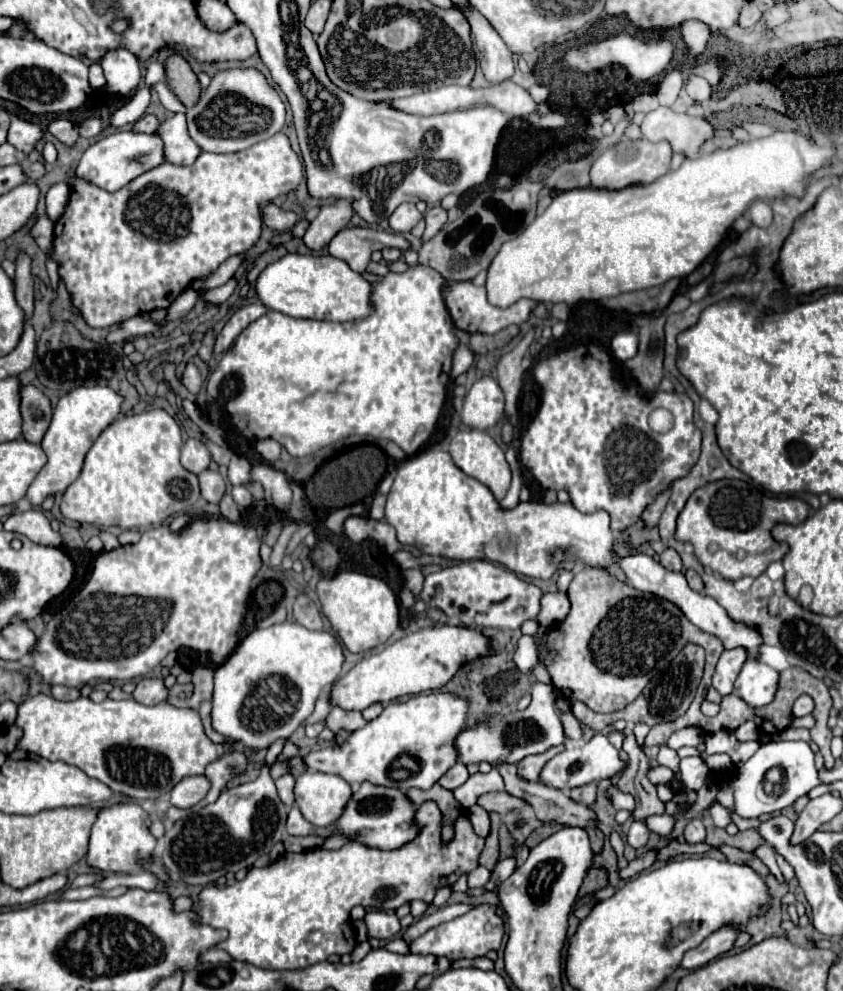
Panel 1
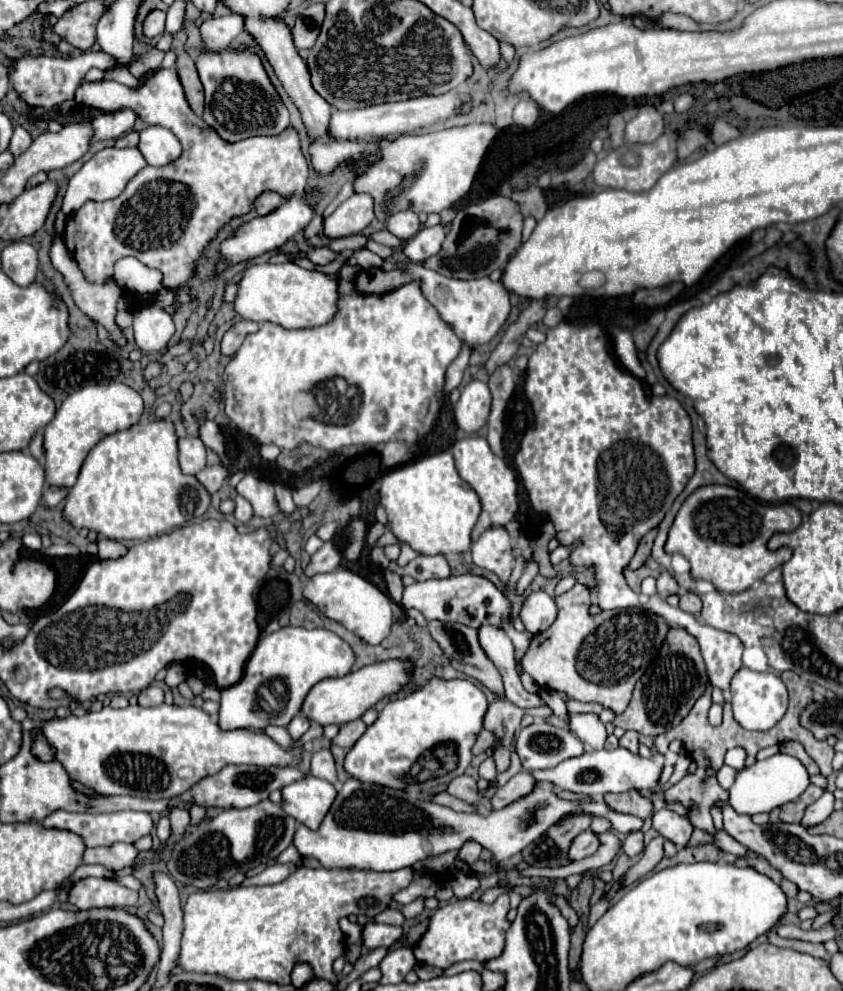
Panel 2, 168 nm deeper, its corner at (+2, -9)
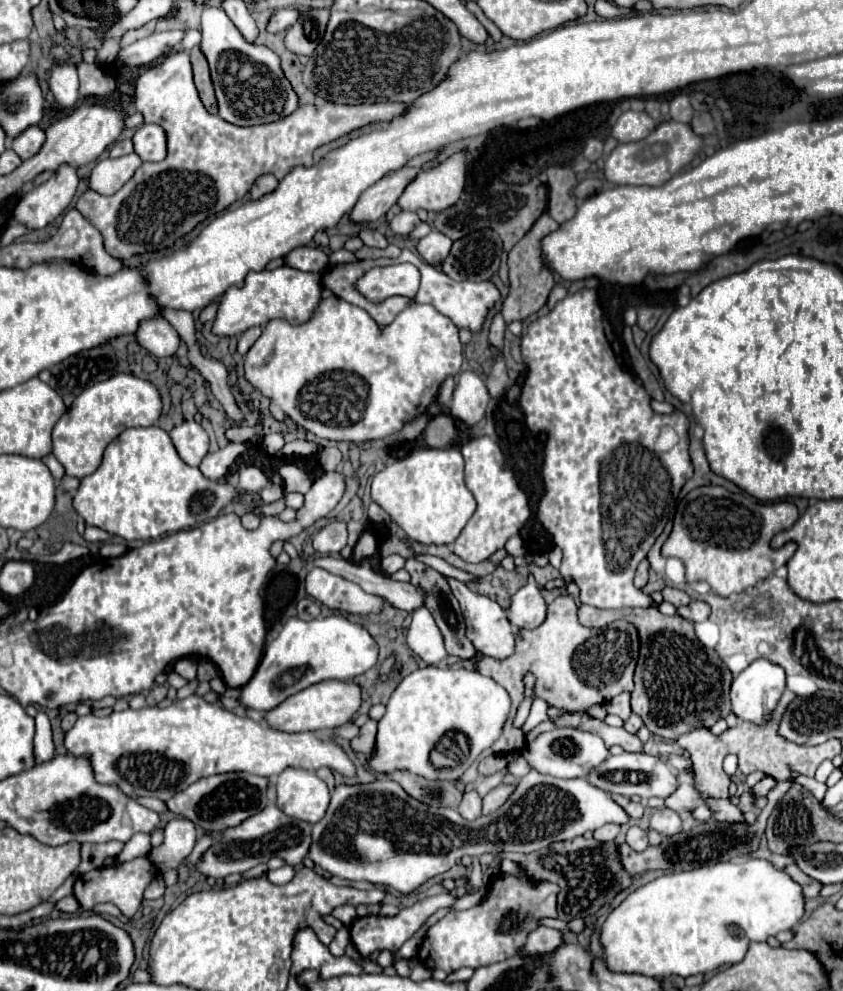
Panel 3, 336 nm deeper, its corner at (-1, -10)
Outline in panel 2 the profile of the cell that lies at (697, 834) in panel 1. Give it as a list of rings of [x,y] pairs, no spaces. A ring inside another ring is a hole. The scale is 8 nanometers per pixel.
[[[666,808],[654,812],[652,826],[658,830],[658,834],[662,834],[664,838],[668,838],[670,842],[674,842],[680,848],[688,846],[692,830],[694,830],[694,826],[690,824],[688,818],[682,818],[676,812],[666,810]]]

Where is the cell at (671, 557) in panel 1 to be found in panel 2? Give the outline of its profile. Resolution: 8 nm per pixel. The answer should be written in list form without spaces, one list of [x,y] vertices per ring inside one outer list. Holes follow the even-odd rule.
[[[662,570],[662,574],[658,576],[658,596],[666,598],[672,592],[678,592],[678,582],[674,580],[674,576],[670,572]]]

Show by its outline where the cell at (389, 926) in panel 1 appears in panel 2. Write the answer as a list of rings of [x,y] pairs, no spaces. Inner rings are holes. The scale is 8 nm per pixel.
[[[368,922],[364,926],[364,946],[374,950],[374,948],[390,948],[398,938],[402,936],[400,926],[388,926],[388,924],[378,924],[378,922]]]

